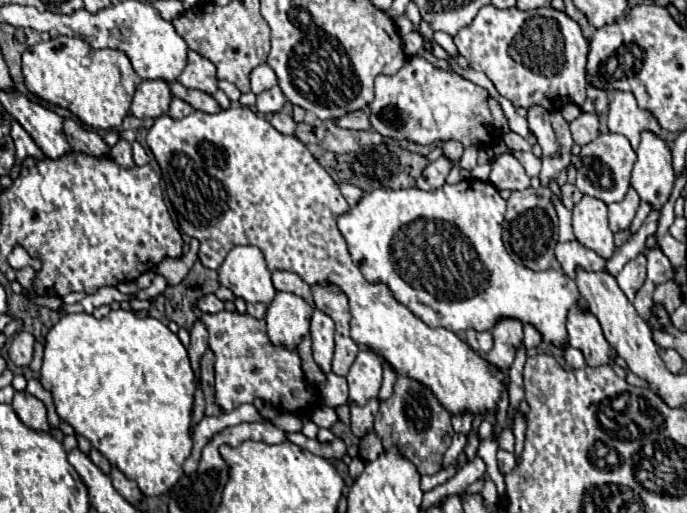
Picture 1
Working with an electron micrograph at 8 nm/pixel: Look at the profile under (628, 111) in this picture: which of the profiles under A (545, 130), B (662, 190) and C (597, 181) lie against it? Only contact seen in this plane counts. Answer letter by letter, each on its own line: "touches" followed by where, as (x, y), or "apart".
A: apart
B: touches (644, 131)
C: touches (626, 138)

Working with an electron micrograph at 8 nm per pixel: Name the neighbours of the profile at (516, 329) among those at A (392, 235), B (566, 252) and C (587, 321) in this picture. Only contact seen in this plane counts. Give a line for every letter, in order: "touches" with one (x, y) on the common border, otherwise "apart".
A: touches (508, 318)
B: apart
C: apart

